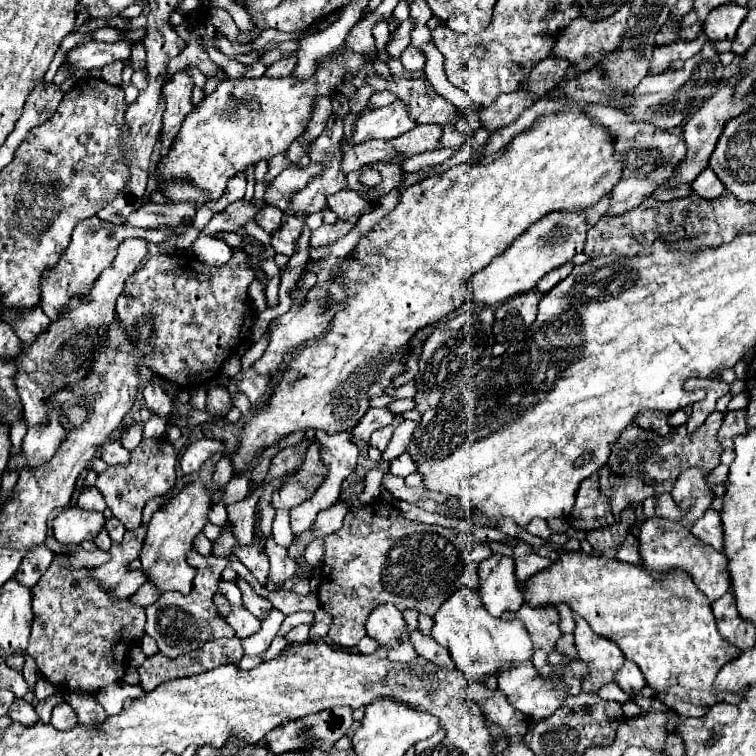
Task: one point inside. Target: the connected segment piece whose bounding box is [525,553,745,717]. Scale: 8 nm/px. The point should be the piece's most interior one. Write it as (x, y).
(666, 626)

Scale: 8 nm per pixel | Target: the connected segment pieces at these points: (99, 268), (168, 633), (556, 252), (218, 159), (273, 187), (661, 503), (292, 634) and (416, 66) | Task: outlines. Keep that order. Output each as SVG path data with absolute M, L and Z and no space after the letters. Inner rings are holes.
M97 215L91 219L85 219L83 223L79 223L73 231L73 239L67 247L67 251L63 251L63 255L59 257L59 263L55 263L55 267L51 271L43 271L43 283L41 283L41 307L45 311L45 315L55 321L57 315L65 309L65 305L69 303L71 295L77 293L87 293L93 285L93 281L103 273L103 269L107 269L115 257L115 251L119 247L121 241L129 239L129 237L143 237L149 239L149 243L155 245L164 242L173 237L177 233L192 227L190 222L184 222L174 230L162 229L133 229L133 227L123 227L123 225L113 225L107 221L101 221Z
M195 549L187 554L189 565L197 568L197 577L193 580L193 586L189 595L179 595L177 591L161 595L157 603L147 607L147 625L145 633L153 637L159 645L159 651L167 657L177 657L187 651L197 649L203 641L219 639L219 637L233 637L235 631L225 623L225 619L219 619L217 607L213 605L213 595L217 591L217 581L221 572L228 566L231 555L228 557L203 556Z
M605 195L599 203L595 203L595 207L587 207L587 209L575 211L575 213L555 211L555 213L549 213L543 219L539 219L503 255L495 257L483 271L479 271L471 277L473 303L479 307L493 307L493 305L503 303L505 299L531 291L545 273L571 261L573 255L583 251L587 231L595 225L595 221L599 221L603 217L607 207L609 207L609 195Z
M341 47L337 55L331 55L317 63L313 77L297 79L287 75L281 79L257 77L257 79L225 79L219 87L203 99L199 109L183 121L179 137L173 143L173 151L157 165L157 179L185 177L199 189L209 191L211 199L217 201L233 175L243 171L249 163L271 159L285 153L289 145L307 129L317 97L331 97L345 79L359 75L367 63L373 61L369 53L355 53ZM237 99L251 101L253 107L239 105Z
M311 163L307 167L299 167L299 165L291 165L287 167L281 175L277 175L271 185L267 187L267 195L265 195L265 203L267 205L275 205L281 211L287 211L291 205L291 199L297 191L305 189L307 183L311 179L315 179L319 175L319 171L325 169L325 163Z
M669 493L657 495L657 515L665 517L665 519L671 519L675 523L679 523L683 519L683 515L679 515L679 505L671 499Z
M311 623L309 625L297 625L287 633L289 643L305 643L309 639L309 631L311 631Z
M411 45L403 51L401 55L401 63L405 65L407 71L421 71L425 67L425 55L421 55L419 51L415 51Z

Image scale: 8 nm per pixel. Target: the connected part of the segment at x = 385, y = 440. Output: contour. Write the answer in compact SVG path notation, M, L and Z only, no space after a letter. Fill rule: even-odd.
M395 415L395 419L393 419L393 423L389 425L389 427L385 427L385 429L379 429L375 431L371 439L369 441L369 445L379 449L380 451L385 451L387 445L389 445L389 441L391 441L391 435L393 435L393 429L399 425L399 423L403 423L405 419L401 417L401 415Z

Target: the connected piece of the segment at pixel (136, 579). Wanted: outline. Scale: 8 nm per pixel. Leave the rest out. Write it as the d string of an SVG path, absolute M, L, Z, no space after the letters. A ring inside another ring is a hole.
M147 525L137 527L135 531L127 531L121 543L111 545L111 559L93 569L93 577L101 581L101 585L115 593L115 597L133 595L147 579L143 579L143 571L131 571L129 565L139 557L143 549L143 535L147 533Z

